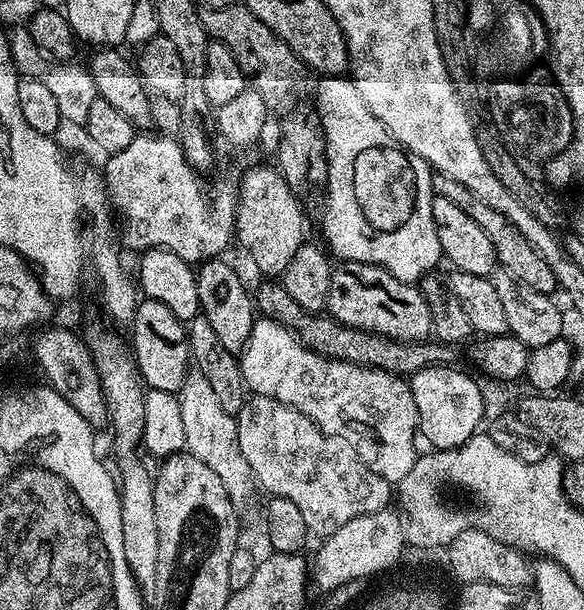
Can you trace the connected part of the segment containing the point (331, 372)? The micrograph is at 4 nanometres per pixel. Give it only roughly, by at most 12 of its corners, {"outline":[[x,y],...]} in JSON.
{"outline":[[254,321],[246,387],[303,412],[391,484],[419,457],[402,375]]}

